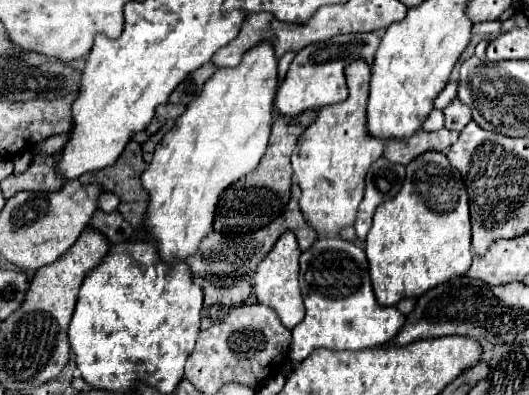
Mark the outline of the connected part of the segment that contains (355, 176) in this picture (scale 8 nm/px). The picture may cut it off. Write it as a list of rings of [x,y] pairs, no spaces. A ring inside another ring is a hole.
[[[350,64],[346,68],[346,82],[350,90],[348,98],[344,102],[324,106],[316,120],[302,132],[296,150],[292,152],[294,180],[302,190],[300,210],[316,234],[338,234],[346,226],[354,226],[358,204],[364,196],[366,172],[384,152],[384,144],[380,144],[380,140],[372,140],[366,130],[366,100],[370,82],[368,64]]]

